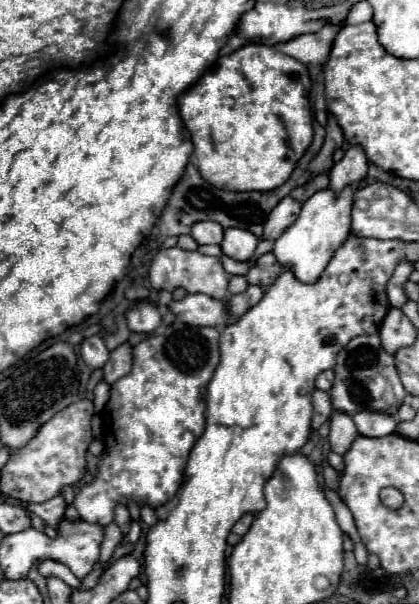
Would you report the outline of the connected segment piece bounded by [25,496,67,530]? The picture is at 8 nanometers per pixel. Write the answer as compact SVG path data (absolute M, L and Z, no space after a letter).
M55 496L55 498L51 498L51 500L43 502L43 504L25 504L25 508L27 508L29 512L41 516L47 526L51 526L51 528L57 530L57 526L59 526L59 522L61 522L63 512L65 512L67 506L65 506L63 496Z

